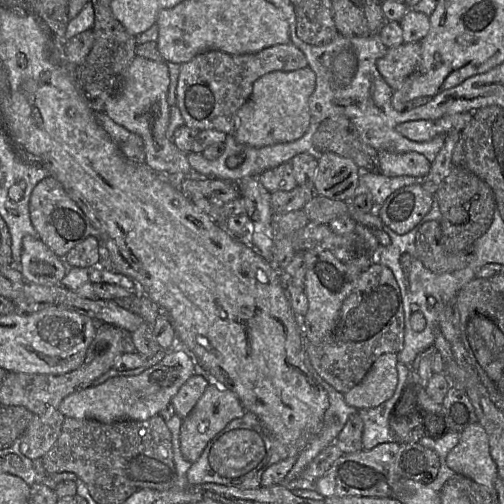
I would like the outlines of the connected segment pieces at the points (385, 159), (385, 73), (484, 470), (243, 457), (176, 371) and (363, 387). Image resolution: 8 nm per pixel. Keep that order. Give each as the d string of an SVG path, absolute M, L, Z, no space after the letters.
M378 151L379 173L386 177L412 176L424 178L431 169L428 159L417 152Z
M403 42L388 49L386 54L376 62L376 67L387 84L395 91L417 70L420 56L420 42Z
M478 422L462 431L459 443L446 457L446 464L456 474L472 479L492 494L498 471L490 454L488 435Z
M247 411L242 417L230 421L206 446L200 458L187 472L191 485L214 482L245 489L260 487L263 472L272 464L297 456L306 442L282 444L266 430L259 418Z
M181 346L165 353L162 360L135 376L111 377L105 382L76 390L66 396L58 410L64 417L92 419L110 424L120 420L146 420L160 413L178 392L180 387L194 374L197 363Z
M398 355L379 356L364 379L344 394L346 403L358 411L375 408L392 397L398 382Z

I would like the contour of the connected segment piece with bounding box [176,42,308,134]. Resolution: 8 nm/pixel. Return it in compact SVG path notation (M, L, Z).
M291 42L274 45L253 54L204 52L180 65L176 106L181 112L184 125L191 129L214 129L225 134L233 134L237 112L249 99L253 85L259 78L272 72L289 72L306 66L308 63L305 55Z

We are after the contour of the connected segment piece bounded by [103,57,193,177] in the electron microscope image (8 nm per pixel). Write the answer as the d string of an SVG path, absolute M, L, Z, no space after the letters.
M134 57L116 93L106 101L103 112L116 124L141 137L145 163L150 168L161 175L187 177L193 171L187 154L181 152L166 137L170 120L168 86L169 72L166 62L156 63L142 57Z

